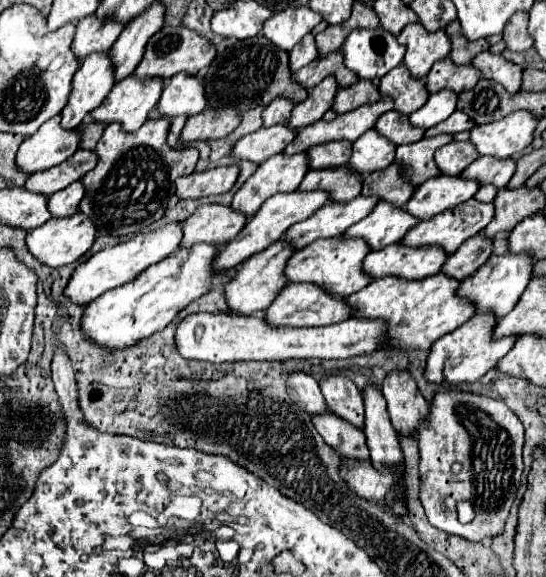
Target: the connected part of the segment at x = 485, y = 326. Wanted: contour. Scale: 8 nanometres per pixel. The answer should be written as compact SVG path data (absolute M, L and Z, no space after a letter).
M474 314L460 328L434 342L426 360L424 378L432 384L444 384L444 382L472 384L480 380L490 368L496 366L496 362L504 354L508 354L508 350L516 342L516 338L500 338L500 342L492 342L492 326L496 326L496 318L492 318L492 314Z

